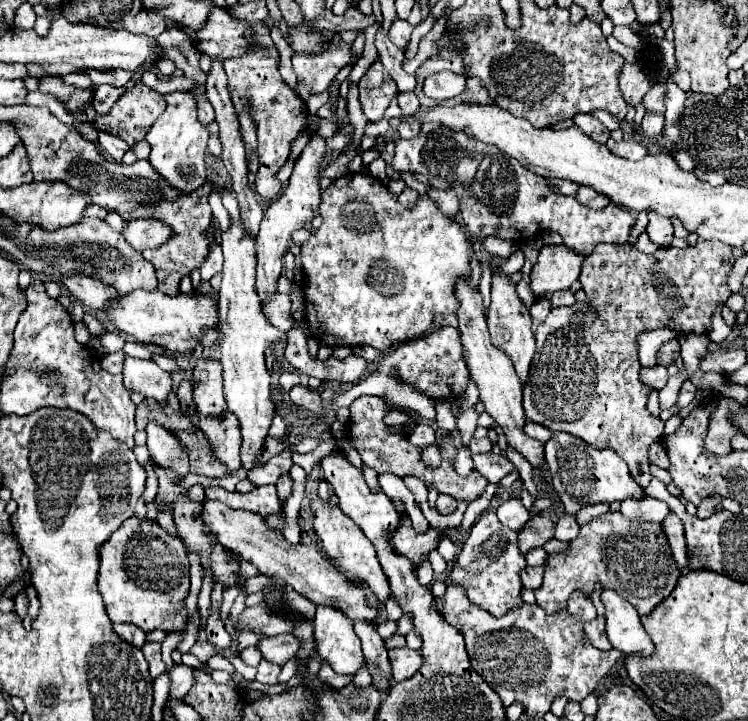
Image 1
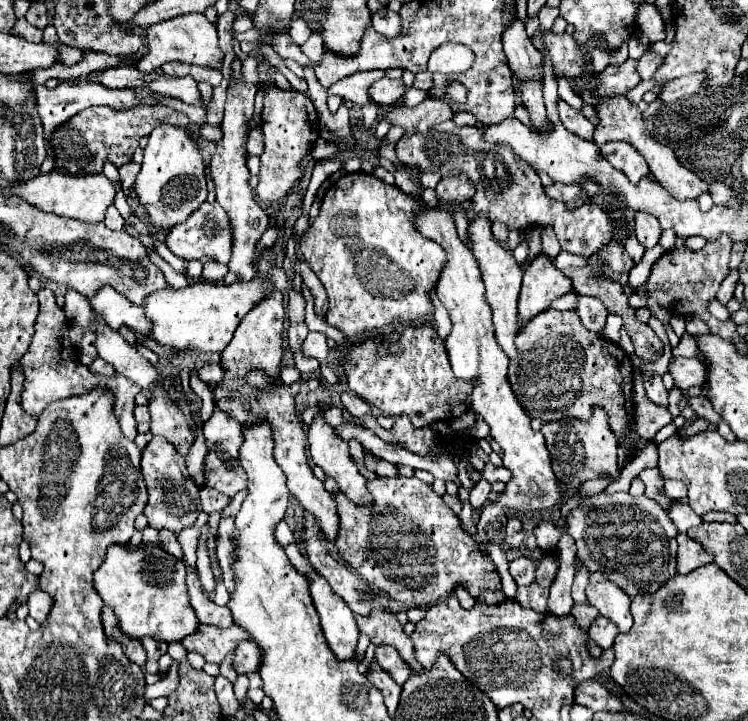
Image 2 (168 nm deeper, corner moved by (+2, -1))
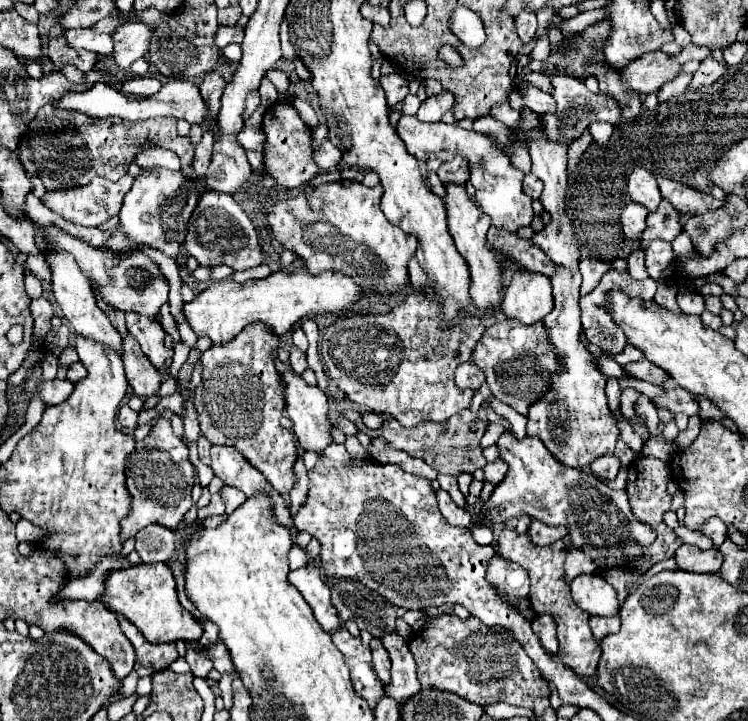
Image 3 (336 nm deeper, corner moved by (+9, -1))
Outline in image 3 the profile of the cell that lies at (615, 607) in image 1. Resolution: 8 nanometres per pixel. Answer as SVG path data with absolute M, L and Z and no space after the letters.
M578 575L570 581L574 603L588 615L612 617L618 613L614 587L600 575Z

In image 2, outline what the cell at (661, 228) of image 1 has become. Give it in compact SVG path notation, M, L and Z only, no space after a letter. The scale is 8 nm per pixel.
M635 213L635 235L639 239L639 243L647 249L655 247L659 243L661 237L661 225L659 221L649 215L649 213Z

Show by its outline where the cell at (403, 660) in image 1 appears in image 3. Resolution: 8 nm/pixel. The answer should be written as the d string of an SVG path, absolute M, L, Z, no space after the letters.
M378 639L370 641L370 649L372 649L372 667L378 675L378 679L388 685L390 683L390 657L388 651L384 649L384 645Z

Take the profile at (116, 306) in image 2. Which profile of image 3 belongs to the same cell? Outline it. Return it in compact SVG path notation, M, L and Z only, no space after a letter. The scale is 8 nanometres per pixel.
M130 313L126 315L126 323L128 323L130 335L136 337L136 341L142 347L142 353L150 359L150 363L156 369L160 369L166 363L166 359L172 359L174 351L164 345L166 333L156 319L148 319L138 313Z

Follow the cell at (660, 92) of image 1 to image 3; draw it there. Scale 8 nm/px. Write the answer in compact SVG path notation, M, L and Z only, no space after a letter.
M708 57L700 63L700 69L694 73L694 79L690 83L690 89L700 89L704 85L712 85L716 79L720 79L726 73L726 65L718 63L716 59Z

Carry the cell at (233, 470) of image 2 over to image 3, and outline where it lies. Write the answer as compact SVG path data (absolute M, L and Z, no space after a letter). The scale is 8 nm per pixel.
M224 487L224 489L220 491L220 495L222 495L224 503L226 503L226 515L234 513L234 511L236 511L244 501L246 501L246 497L242 497L242 491L240 491L240 489Z

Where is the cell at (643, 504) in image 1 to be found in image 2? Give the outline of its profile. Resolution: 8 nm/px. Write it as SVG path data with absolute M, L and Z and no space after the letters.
M671 505L671 507L667 509L667 517L669 517L669 519L675 523L675 527L677 527L679 531L683 531L683 533L685 533L687 529L703 523L703 519L701 519L699 515L695 515L689 505Z

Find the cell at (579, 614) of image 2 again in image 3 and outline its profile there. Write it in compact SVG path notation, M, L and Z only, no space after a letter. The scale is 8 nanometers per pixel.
M504 529L498 539L498 555L518 563L520 567L524 567L530 575L530 607L536 615L550 615L556 621L556 637L560 643L560 661L568 667L574 669L574 673L578 677L590 677L596 673L598 661L600 661L600 645L594 639L590 627L588 627L588 619L590 615L584 613L582 609L578 609L578 605L574 605L572 597L570 597L570 589L568 589L568 581L566 581L566 573L564 573L564 559L568 555L568 551L572 549L568 545L568 541L558 541L556 545L548 545L548 547L538 547L530 541L530 535L518 535L516 531Z

